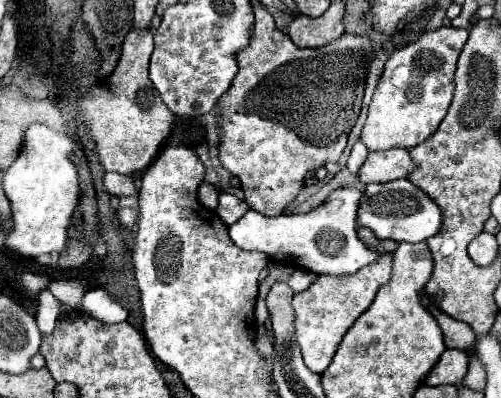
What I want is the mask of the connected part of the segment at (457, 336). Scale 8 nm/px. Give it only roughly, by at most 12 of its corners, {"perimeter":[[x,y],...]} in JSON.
{"perimeter":[[431,308],[445,346],[467,350],[477,342],[473,328]]}

